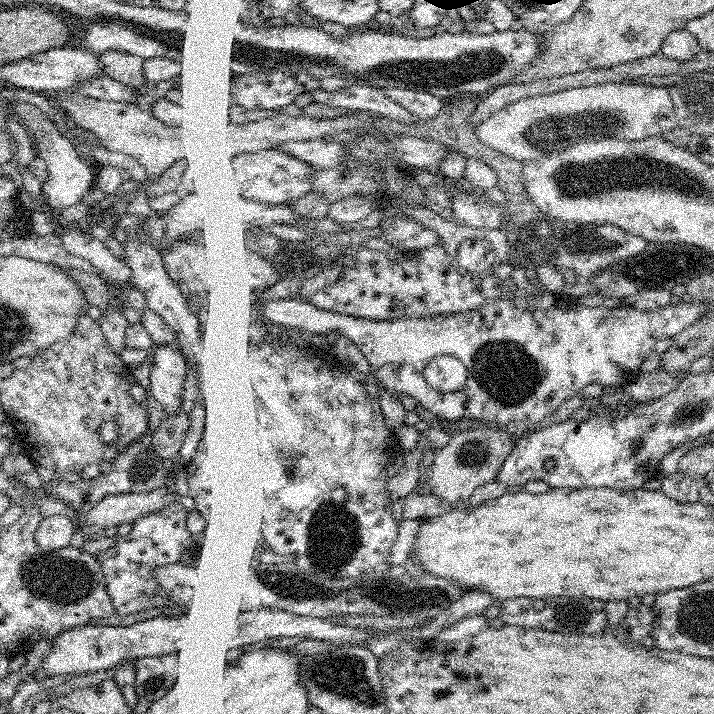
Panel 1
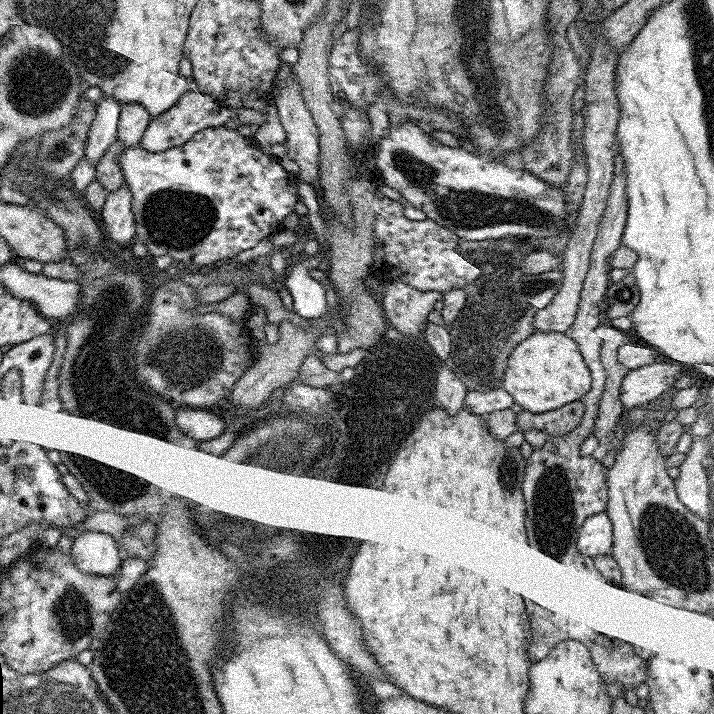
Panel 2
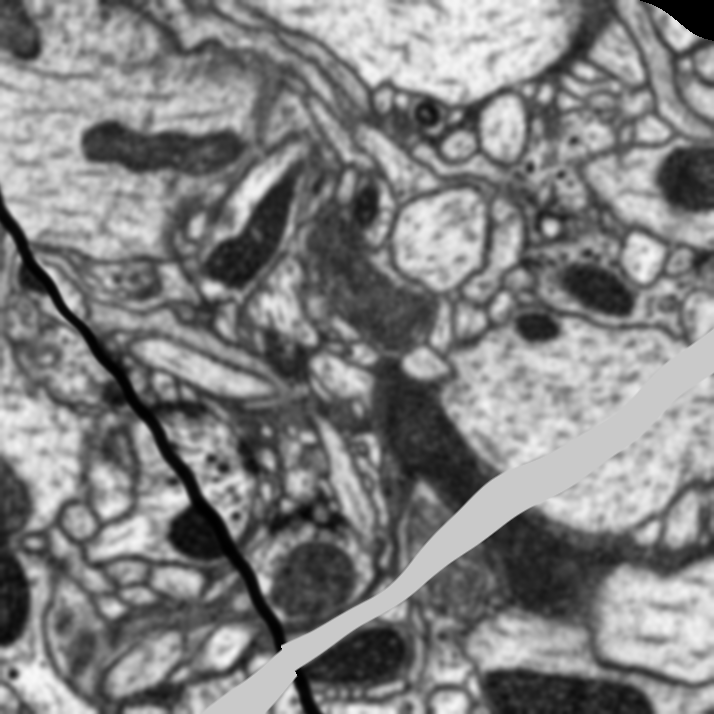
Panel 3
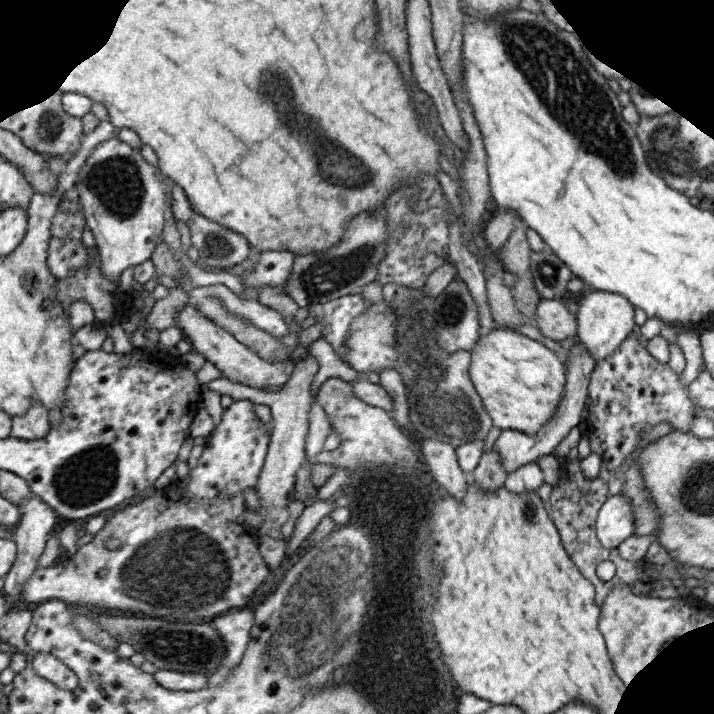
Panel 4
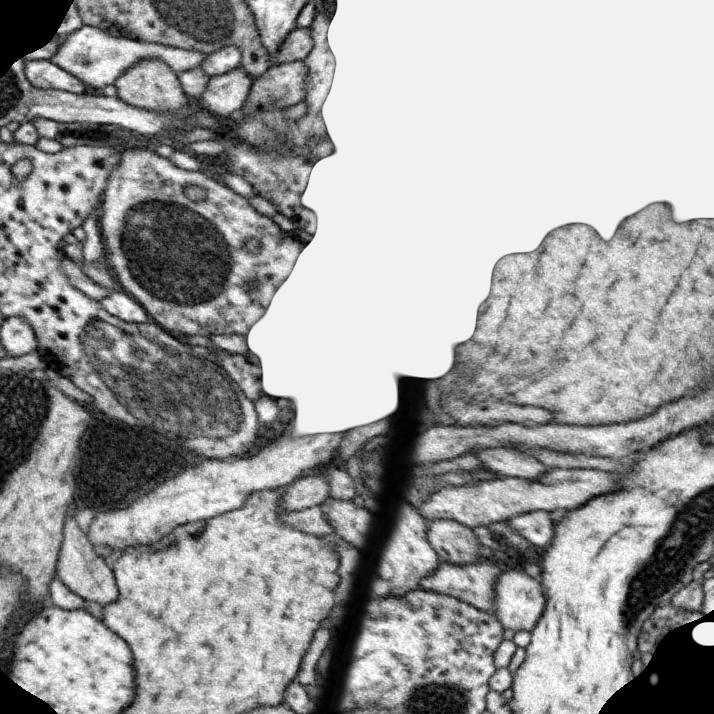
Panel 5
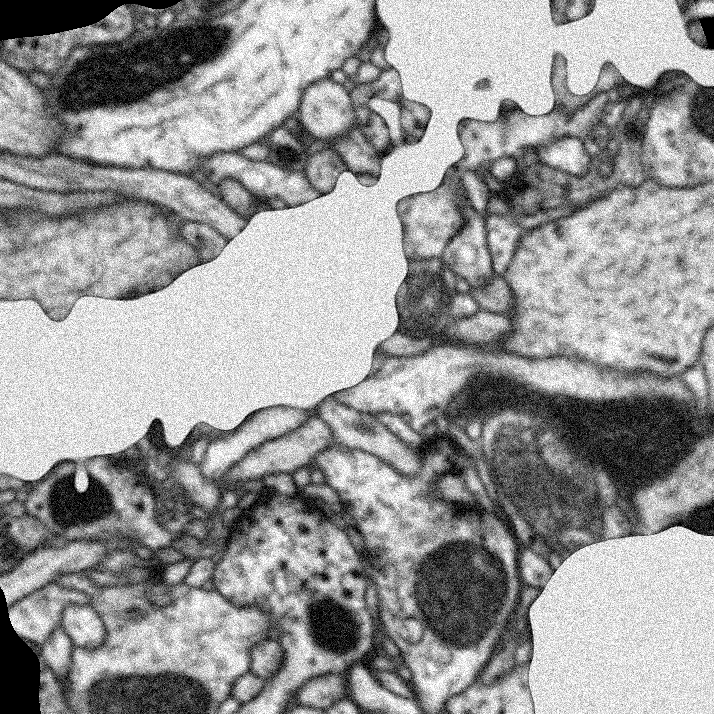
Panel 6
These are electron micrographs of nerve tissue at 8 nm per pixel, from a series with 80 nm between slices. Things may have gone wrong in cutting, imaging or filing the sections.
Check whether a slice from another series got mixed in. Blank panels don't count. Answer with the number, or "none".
1

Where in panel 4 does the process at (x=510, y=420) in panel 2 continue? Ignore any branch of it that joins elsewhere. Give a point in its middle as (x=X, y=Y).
(x=490, y=474)

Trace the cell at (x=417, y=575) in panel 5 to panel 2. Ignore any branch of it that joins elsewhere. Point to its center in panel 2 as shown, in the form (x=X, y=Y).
(x=547, y=371)

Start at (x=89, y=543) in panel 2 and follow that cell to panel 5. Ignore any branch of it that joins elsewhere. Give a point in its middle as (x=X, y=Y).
(x=18, y=338)

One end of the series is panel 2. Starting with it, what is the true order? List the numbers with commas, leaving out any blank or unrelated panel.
2, 3, 4, 6, 5

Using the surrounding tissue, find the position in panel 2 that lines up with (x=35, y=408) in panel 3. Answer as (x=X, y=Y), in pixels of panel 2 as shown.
(x=171, y=30)

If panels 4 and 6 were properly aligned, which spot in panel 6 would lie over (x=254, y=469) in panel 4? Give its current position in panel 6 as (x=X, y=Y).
(x=396, y=483)

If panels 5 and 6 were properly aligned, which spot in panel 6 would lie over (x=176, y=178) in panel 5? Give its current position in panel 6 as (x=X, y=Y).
(x=416, y=649)

